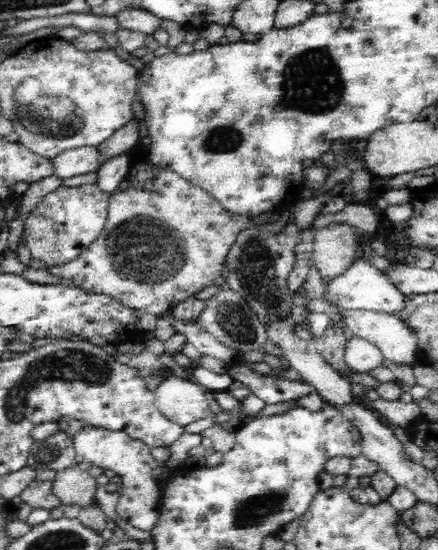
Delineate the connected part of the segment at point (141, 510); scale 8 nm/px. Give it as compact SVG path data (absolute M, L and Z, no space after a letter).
M87 426L80 429L74 436L74 448L76 449L75 460L79 465L85 467L92 464L93 468L110 470L114 475L122 477L121 495L116 505L116 511L120 520L144 531L152 531L158 522L159 500L162 498L161 486L158 486L156 472L161 471L160 463L150 453L151 448L144 442L130 438L123 431L113 431Z

